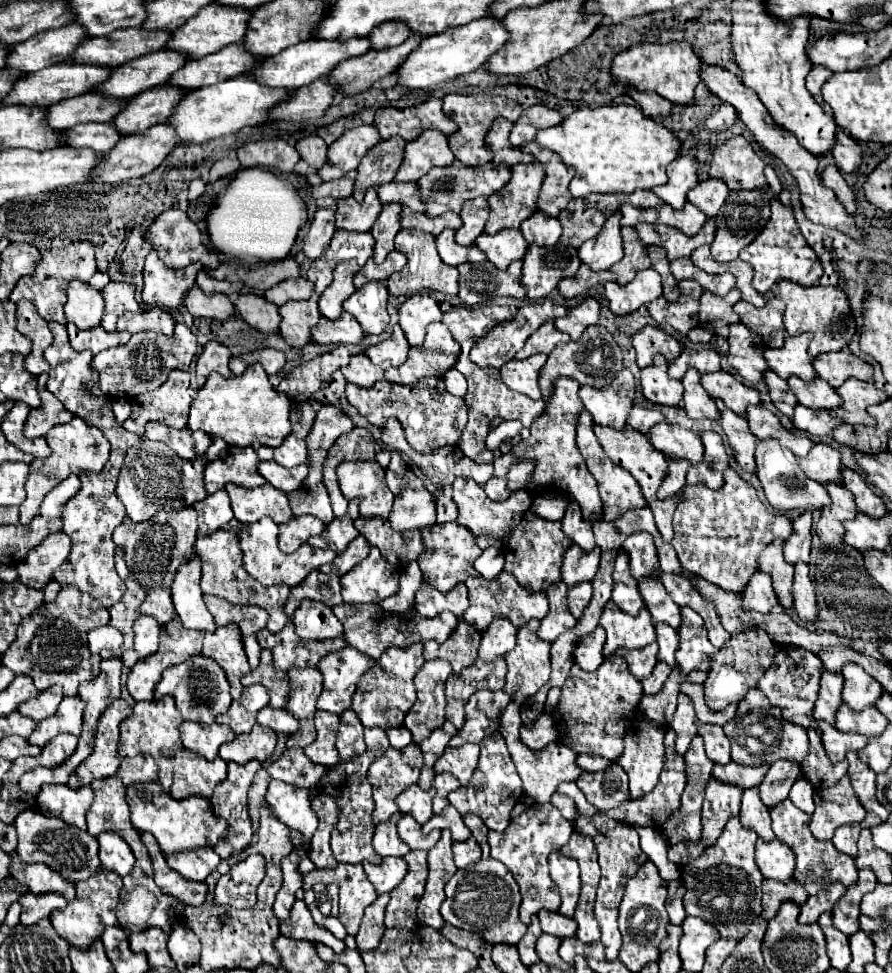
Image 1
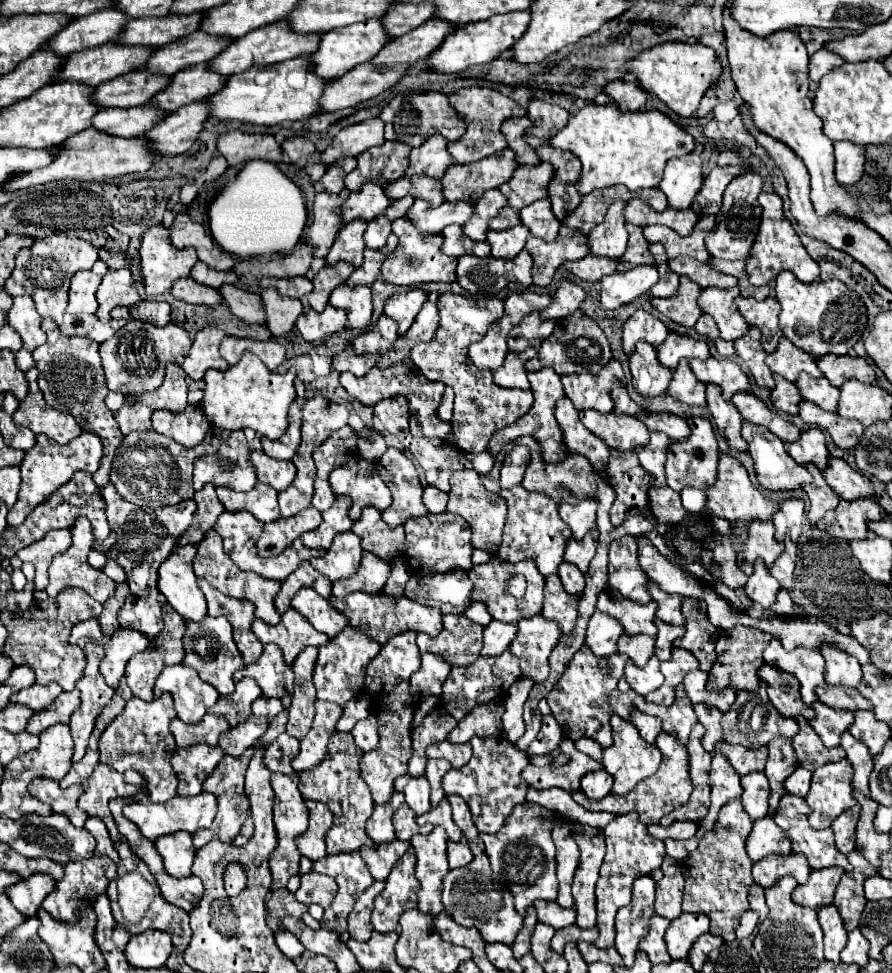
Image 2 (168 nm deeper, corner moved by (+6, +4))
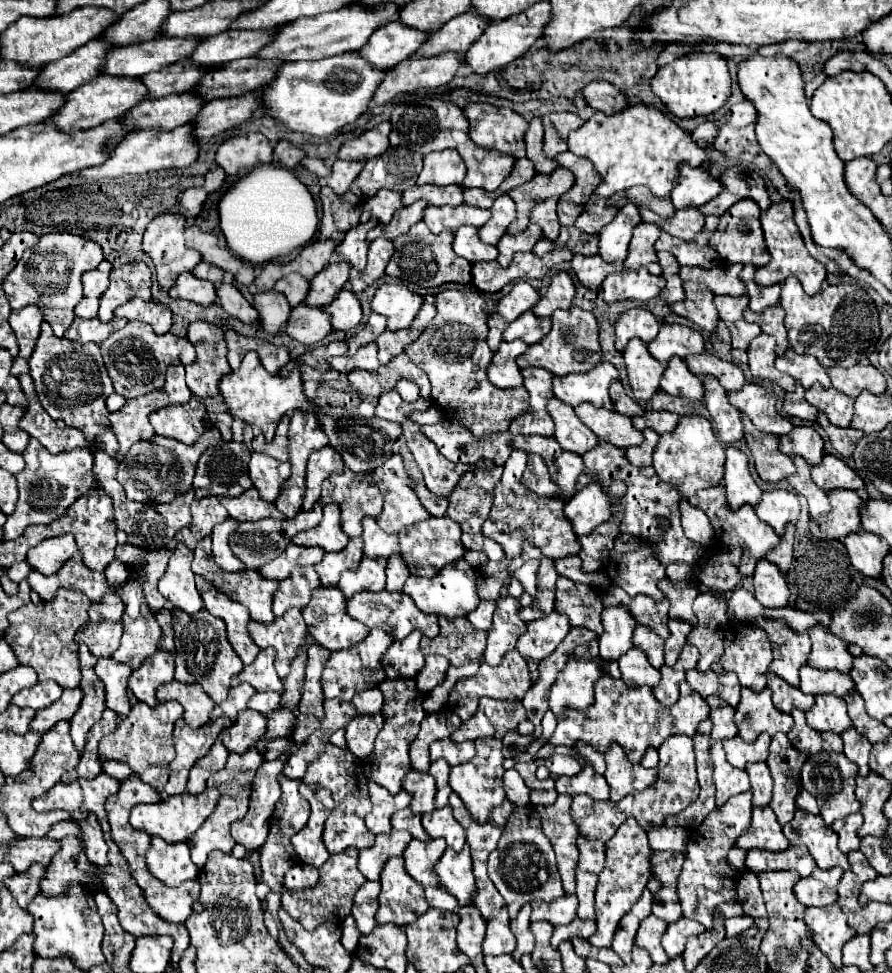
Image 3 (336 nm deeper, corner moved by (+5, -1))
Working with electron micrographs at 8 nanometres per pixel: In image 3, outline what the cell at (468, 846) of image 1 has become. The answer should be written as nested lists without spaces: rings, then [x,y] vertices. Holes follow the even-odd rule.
[[[467,845],[459,853],[447,847],[439,863],[435,865],[435,875],[441,887],[445,887],[445,891],[457,899],[459,907],[473,905],[477,891],[475,891],[475,877],[471,871],[471,857]]]

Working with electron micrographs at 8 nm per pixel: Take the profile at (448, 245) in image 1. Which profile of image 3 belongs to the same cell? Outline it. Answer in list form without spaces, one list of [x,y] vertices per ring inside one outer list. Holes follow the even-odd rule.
[[[461,227],[455,235],[455,243],[453,243],[453,249],[457,255],[469,259],[471,263],[477,263],[477,261],[493,261],[497,259],[497,249],[493,245],[487,245],[487,243],[481,243],[477,236],[477,228],[475,227]]]

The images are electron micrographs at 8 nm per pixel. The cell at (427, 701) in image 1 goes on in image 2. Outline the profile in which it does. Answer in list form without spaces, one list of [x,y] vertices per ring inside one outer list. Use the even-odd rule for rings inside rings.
[[[422,654],[422,666],[410,678],[410,692],[416,702],[422,702],[430,696],[442,694],[442,684],[450,672],[450,664],[444,664],[444,658]]]

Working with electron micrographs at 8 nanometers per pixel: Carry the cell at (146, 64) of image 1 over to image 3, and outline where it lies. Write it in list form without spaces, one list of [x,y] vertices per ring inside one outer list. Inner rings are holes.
[[[249,29],[223,31],[219,35],[203,39],[191,59],[211,67],[239,59],[235,55],[255,57],[257,49],[261,49],[261,45],[265,45],[265,41],[273,37],[273,33],[277,33],[277,29],[265,29],[265,33],[249,33]]]

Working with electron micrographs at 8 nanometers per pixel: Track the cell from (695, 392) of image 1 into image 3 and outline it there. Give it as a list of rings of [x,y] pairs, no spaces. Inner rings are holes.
[[[673,357],[667,363],[667,369],[661,377],[661,389],[669,395],[689,397],[689,399],[703,399],[703,383],[697,375],[693,375],[681,357]]]

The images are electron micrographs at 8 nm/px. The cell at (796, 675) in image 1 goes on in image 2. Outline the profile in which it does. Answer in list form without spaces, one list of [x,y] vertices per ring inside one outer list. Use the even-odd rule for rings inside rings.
[[[764,664],[758,676],[768,684],[768,698],[782,716],[794,718],[802,712],[804,702],[800,700],[800,682],[796,676],[780,672],[780,668],[772,668],[770,664]]]

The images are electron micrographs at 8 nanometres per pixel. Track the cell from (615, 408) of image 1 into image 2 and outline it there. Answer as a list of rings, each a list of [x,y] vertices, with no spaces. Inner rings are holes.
[[[610,360],[598,374],[570,374],[562,376],[564,392],[578,410],[598,410],[600,414],[610,414],[614,410],[614,400],[610,392],[614,388],[624,388],[626,378],[618,360]]]

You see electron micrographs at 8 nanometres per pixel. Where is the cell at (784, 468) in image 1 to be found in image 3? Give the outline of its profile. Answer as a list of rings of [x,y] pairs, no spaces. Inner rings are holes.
[[[743,415],[743,425],[745,425],[745,441],[755,457],[755,467],[763,481],[777,483],[795,473],[793,459],[783,455],[777,447],[779,445],[777,435],[757,431],[757,427],[745,415]]]

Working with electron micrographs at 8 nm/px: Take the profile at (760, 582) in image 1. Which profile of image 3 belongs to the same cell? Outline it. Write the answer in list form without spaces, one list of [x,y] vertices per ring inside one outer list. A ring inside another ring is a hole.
[[[761,559],[755,569],[755,599],[765,607],[785,607],[791,591],[787,587],[785,575],[777,565]]]

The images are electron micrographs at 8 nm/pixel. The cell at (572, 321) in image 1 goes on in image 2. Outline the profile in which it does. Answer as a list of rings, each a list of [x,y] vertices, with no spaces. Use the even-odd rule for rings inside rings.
[[[562,280],[558,284],[556,294],[552,296],[552,304],[540,310],[540,316],[544,316],[544,320],[562,320],[564,316],[570,316],[572,312],[576,312],[584,298],[586,298],[586,292],[578,284],[570,280]]]

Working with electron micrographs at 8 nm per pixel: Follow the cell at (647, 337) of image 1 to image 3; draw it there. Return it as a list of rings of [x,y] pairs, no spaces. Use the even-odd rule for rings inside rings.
[[[629,309],[615,321],[615,347],[623,351],[629,339],[639,337],[645,343],[653,341],[659,333],[659,321],[647,309]]]

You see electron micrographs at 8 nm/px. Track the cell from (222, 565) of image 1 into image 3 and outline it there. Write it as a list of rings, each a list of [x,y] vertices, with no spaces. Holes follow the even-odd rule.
[[[205,537],[203,541],[197,543],[195,547],[195,557],[193,557],[193,573],[197,575],[203,575],[207,581],[213,583],[215,589],[219,589],[221,593],[225,593],[229,599],[245,605],[251,613],[251,619],[253,621],[259,621],[259,623],[271,623],[275,617],[273,617],[273,611],[271,611],[271,599],[273,599],[273,593],[277,589],[277,581],[269,581],[265,577],[261,577],[261,573],[253,571],[253,569],[245,569],[245,571],[239,571],[239,573],[227,573],[223,571],[215,561],[213,561],[213,553],[211,553],[211,541],[209,537]]]

